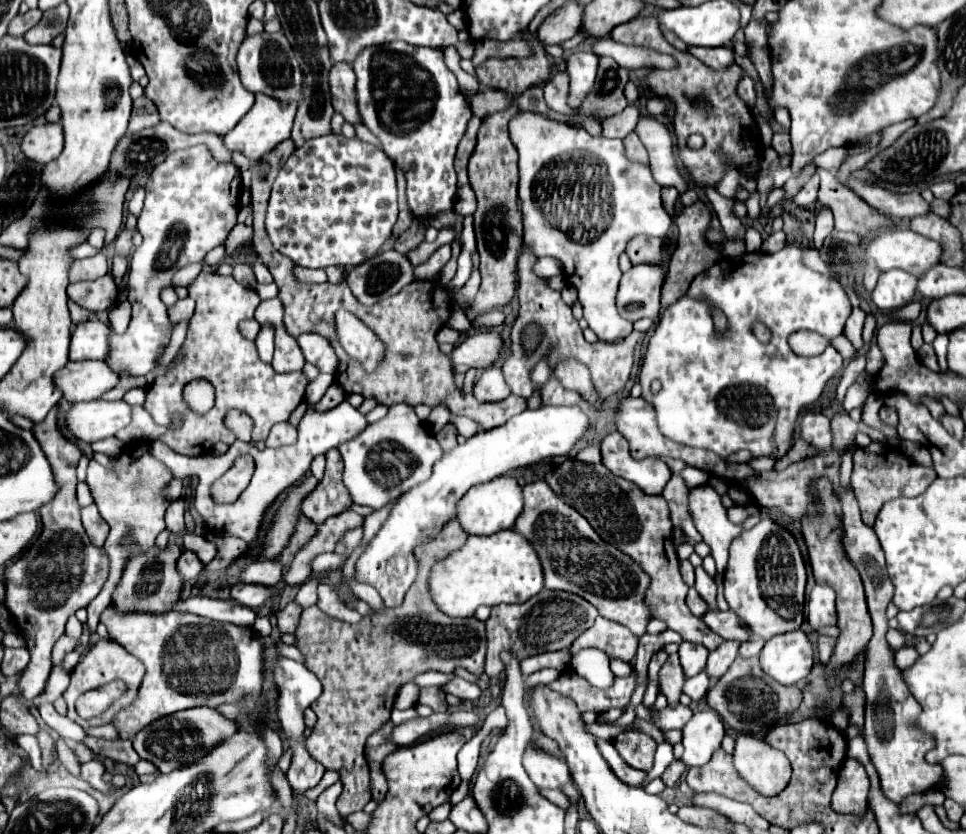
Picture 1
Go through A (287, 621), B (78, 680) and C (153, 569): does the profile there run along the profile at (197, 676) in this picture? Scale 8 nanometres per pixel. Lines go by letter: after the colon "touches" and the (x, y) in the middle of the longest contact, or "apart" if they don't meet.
A: apart
B: touches (141, 680)
C: touches (138, 610)

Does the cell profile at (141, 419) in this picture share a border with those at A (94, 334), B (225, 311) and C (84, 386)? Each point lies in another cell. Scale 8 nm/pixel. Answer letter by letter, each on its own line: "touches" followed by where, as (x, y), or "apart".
A: apart
B: touches (155, 421)
C: apart

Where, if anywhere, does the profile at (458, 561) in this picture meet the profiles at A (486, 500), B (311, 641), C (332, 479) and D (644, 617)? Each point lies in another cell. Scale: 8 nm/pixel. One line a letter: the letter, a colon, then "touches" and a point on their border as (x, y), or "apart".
A: touches (490, 534)
B: touches (429, 588)
C: apart
D: touches (534, 552)

